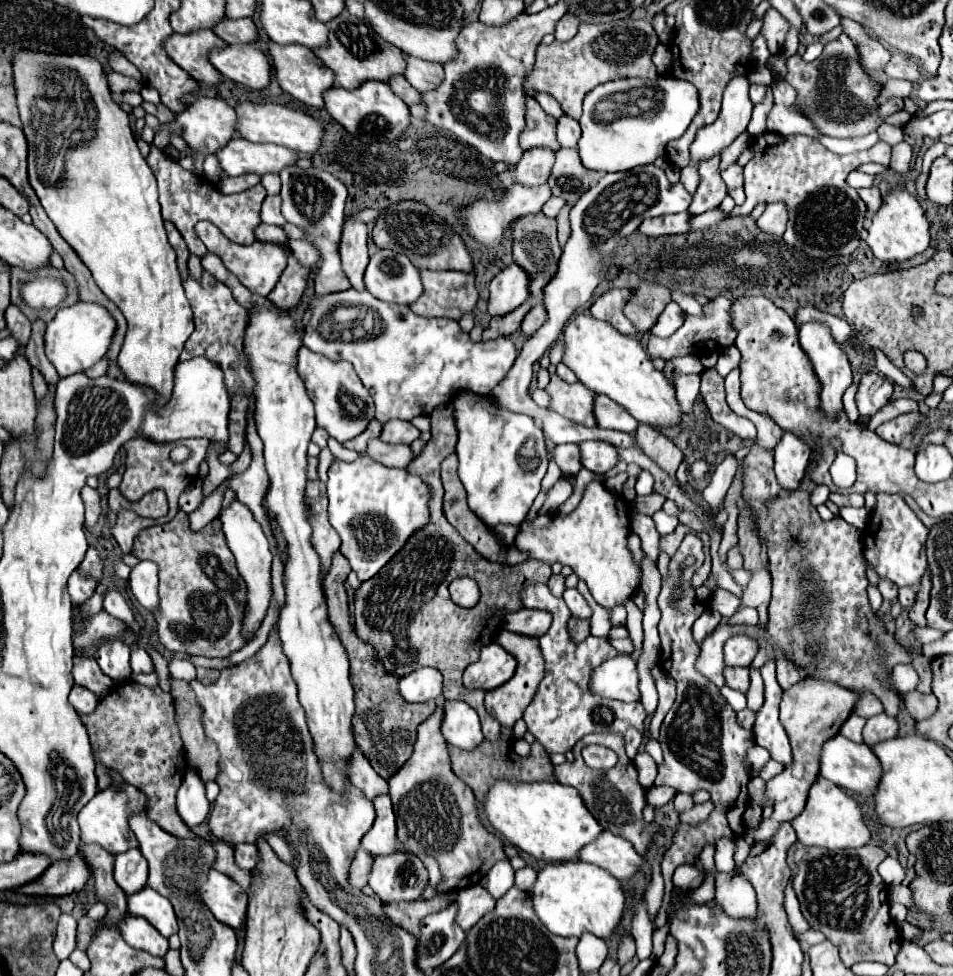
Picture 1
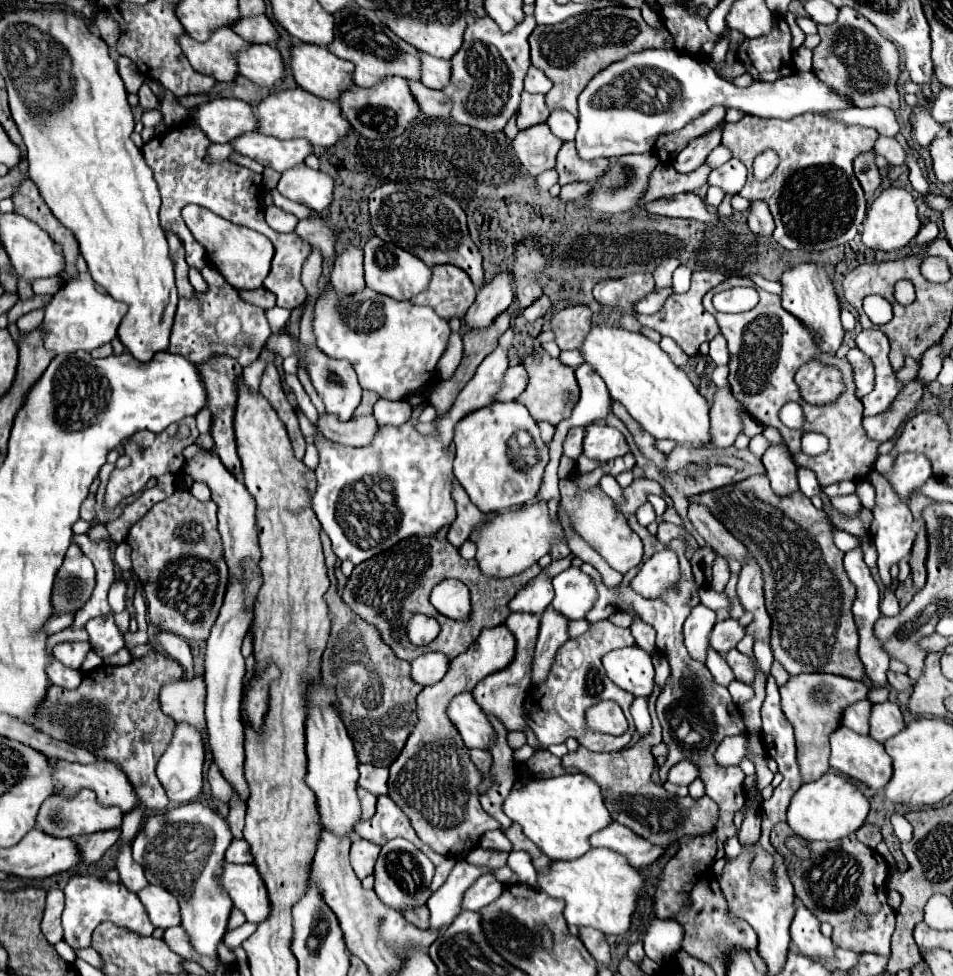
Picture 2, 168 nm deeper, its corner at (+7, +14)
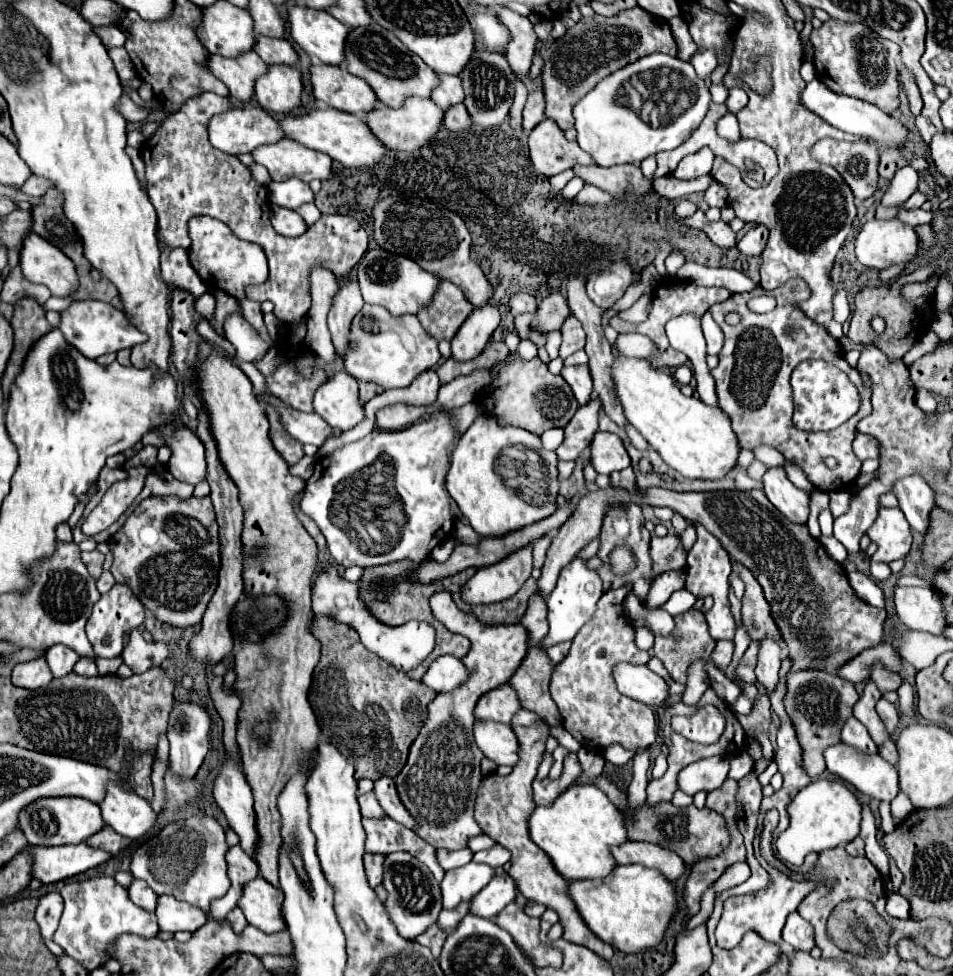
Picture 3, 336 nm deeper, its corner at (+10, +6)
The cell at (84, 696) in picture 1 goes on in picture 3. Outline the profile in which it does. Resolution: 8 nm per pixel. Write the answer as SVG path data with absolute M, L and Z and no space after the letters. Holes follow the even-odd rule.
M38 657L38 659L32 659L32 661L26 661L26 663L18 663L14 669L12 669L12 675L10 675L12 683L16 687L26 687L26 689L38 689L38 687L44 687L50 683L52 679L52 673L44 661L44 657Z

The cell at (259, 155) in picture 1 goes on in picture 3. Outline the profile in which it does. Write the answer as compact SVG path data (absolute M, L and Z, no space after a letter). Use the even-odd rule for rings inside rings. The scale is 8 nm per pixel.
M282 139L276 145L262 145L262 147L254 149L252 155L254 155L256 163L262 163L270 171L272 181L284 181L290 177L302 179L306 183L310 183L312 179L320 179L320 181L332 179L332 159L326 153L314 151L314 149L310 149L302 143L296 143L292 139Z

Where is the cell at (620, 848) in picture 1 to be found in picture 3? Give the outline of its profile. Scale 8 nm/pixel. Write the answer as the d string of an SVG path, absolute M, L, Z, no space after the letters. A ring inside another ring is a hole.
M626 841L620 847L612 847L612 855L618 861L618 865L630 865L638 863L650 869L658 869L662 875L666 875L670 881L676 881L684 875L684 861L670 849L664 849L654 843L638 843L638 841Z

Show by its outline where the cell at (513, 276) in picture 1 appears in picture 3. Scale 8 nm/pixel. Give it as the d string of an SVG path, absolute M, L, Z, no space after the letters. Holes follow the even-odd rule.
M482 305L472 311L472 315L462 323L456 337L452 339L452 357L456 361L474 359L490 341L494 329L500 323L500 313L494 305Z

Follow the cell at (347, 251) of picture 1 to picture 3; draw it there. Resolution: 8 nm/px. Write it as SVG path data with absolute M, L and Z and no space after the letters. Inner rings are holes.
M346 279L344 285L340 287L340 291L334 297L332 309L328 313L328 327L332 333L332 343L336 349L336 355L346 353L346 349L350 347L350 323L356 317L356 313L362 309L364 301L358 289L358 281L354 279Z

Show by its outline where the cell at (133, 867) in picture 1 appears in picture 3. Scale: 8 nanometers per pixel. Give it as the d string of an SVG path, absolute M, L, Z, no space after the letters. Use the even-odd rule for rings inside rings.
M136 879L136 881L132 883L132 887L128 889L128 893L130 893L130 899L132 899L138 907L142 907L142 909L146 909L146 911L154 911L154 905L156 905L156 901L158 901L158 893L154 893L154 891L146 885L146 881Z

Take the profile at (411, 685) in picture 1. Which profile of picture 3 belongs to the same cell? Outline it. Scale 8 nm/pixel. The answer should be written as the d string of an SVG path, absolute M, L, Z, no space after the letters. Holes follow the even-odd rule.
M442 655L428 667L426 675L422 677L422 683L436 693L444 693L456 689L466 679L468 679L468 669L462 663L462 659L456 659L452 655Z

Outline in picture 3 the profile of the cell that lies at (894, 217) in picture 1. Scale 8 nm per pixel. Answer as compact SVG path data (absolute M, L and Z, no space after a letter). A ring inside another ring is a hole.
M870 219L856 235L856 259L870 269L888 269L918 253L916 231L898 219Z

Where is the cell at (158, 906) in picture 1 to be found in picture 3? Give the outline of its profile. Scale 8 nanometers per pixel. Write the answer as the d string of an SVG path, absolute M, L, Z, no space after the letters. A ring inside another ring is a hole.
M170 895L158 897L156 917L158 917L160 929L170 931L170 933L176 933L176 931L194 933L208 921L202 909L194 909L192 905L186 905L184 901L178 901L176 897L170 897Z

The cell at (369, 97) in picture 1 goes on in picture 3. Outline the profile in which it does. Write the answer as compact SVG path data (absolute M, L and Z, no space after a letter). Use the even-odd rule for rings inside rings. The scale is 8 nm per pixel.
M408 97L404 107L400 107L400 109L390 109L386 105L378 105L374 111L370 111L368 127L386 147L410 153L410 151L422 149L424 145L428 145L434 139L434 135L442 127L442 117L444 117L444 111L438 105L434 105L432 99Z

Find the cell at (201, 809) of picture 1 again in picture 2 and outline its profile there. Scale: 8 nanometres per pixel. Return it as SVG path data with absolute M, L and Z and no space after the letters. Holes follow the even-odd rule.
M177 723L173 741L157 765L157 777L167 797L173 803L185 805L185 803L193 803L199 797L201 787L203 787L203 761L205 761L205 753L203 753L201 735L197 733L197 729L187 723Z

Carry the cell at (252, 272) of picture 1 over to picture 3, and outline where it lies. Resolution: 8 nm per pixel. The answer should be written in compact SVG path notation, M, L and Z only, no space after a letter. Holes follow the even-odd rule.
M192 217L190 219L190 239L192 239L192 245L188 249L188 255L190 255L190 263L192 263L194 271L200 275L200 279L210 289L222 289L224 293L230 293L242 305L242 315L246 317L246 321L256 327L256 331L268 345L274 345L274 341L270 339L270 335L266 331L260 303L248 301L244 295L246 285L260 285L268 277L268 263L266 263L264 251L254 243L246 243L246 241L238 239L230 229L226 229L224 223L220 223L218 219L212 219L212 217Z

